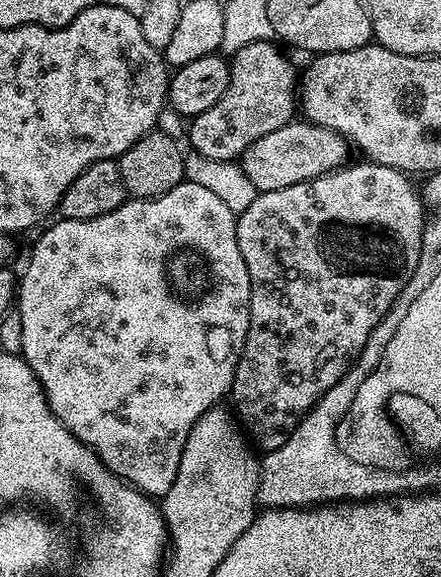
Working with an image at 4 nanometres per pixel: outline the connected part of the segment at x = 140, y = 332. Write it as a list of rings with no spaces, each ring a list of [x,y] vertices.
[[[185,181],[178,184],[174,189],[170,189],[170,193],[162,193],[162,197],[154,197],[153,199],[129,198],[121,207],[106,213],[102,217],[94,217],[93,219],[57,218],[58,221],[53,227],[45,226],[39,232],[39,234],[41,233],[40,240],[32,247],[32,256],[29,257],[28,264],[24,267],[24,276],[22,274],[19,276],[18,310],[22,317],[22,349],[20,350],[20,355],[38,377],[40,387],[44,391],[44,396],[54,413],[54,417],[58,417],[58,421],[62,421],[62,425],[66,425],[66,429],[70,429],[70,433],[74,433],[74,437],[78,437],[86,446],[91,447],[93,453],[119,479],[123,479],[126,483],[131,483],[133,487],[137,487],[144,495],[162,497],[168,492],[170,485],[174,485],[174,477],[178,477],[178,465],[182,461],[182,449],[186,449],[186,437],[190,437],[190,429],[194,429],[194,425],[198,421],[198,417],[202,417],[202,413],[206,413],[210,408],[217,406],[223,400],[220,398],[223,395],[225,398],[231,392],[234,373],[236,372],[236,366],[240,360],[240,354],[244,348],[246,333],[248,332],[248,302],[250,301],[250,273],[246,273],[246,261],[242,261],[242,249],[238,249],[238,237],[236,236],[237,218],[237,212],[228,208],[226,201],[221,201],[215,193],[210,193],[210,189],[202,189],[202,185]]]

